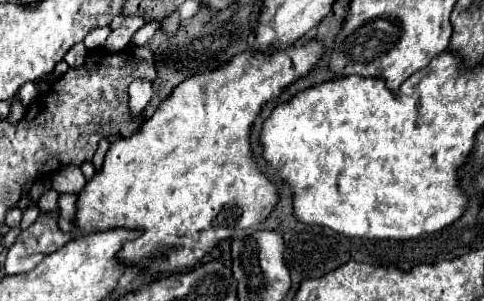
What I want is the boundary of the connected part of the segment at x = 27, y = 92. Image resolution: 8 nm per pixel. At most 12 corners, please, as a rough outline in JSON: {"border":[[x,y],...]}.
{"border":[[34,83],[18,91],[18,99],[28,107],[36,99]]}

